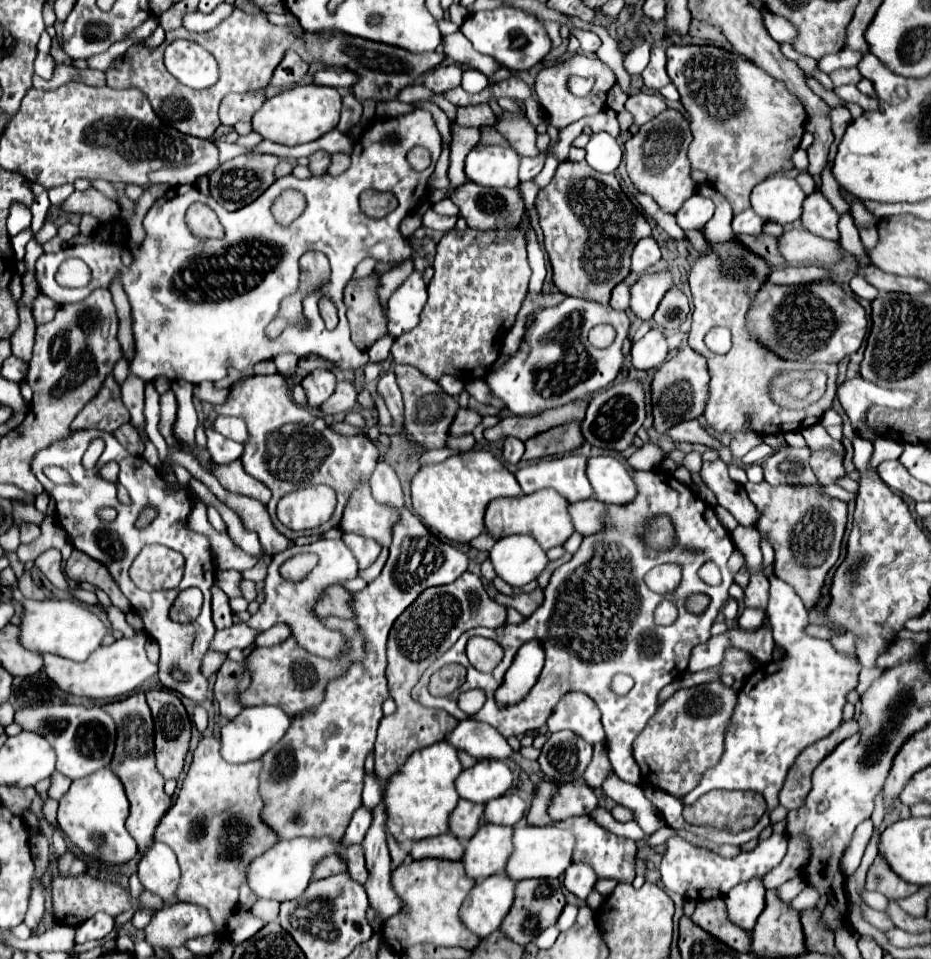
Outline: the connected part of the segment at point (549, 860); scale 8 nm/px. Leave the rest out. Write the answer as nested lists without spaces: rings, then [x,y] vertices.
[[[515,827],[513,829],[513,853],[507,859],[505,873],[513,881],[539,879],[539,877],[559,877],[571,865],[573,853],[573,833],[559,827]]]

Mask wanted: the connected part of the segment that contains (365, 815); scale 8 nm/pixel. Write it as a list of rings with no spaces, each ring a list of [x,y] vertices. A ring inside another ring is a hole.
[[[361,805],[357,811],[355,811],[355,817],[351,819],[351,825],[345,833],[345,837],[341,839],[341,845],[351,845],[351,843],[363,843],[363,837],[369,829],[373,821],[373,811],[367,809],[365,805]]]

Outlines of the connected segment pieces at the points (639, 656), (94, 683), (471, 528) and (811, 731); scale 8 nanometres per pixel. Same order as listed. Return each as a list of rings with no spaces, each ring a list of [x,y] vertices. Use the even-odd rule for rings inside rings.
[[[661,469],[635,471],[633,481],[637,485],[635,499],[625,505],[607,505],[607,519],[603,529],[583,537],[581,547],[571,557],[571,561],[563,563],[551,575],[549,585],[543,589],[545,599],[535,609],[535,613],[525,617],[519,625],[507,623],[493,631],[491,639],[501,645],[503,661],[491,673],[481,673],[469,663],[465,655],[465,637],[461,637],[423,673],[419,683],[413,687],[411,697],[425,707],[445,709],[457,721],[463,721],[469,715],[465,715],[457,707],[459,691],[481,689],[487,701],[481,711],[473,715],[473,719],[489,723],[507,739],[511,735],[523,735],[529,729],[543,727],[561,695],[569,691],[583,691],[597,703],[603,715],[601,721],[605,727],[605,745],[613,771],[627,783],[641,783],[637,763],[633,761],[631,743],[637,733],[641,733],[643,725],[647,725],[649,717],[653,717],[653,713],[657,711],[659,691],[673,679],[677,679],[683,671],[687,671],[693,647],[709,641],[711,625],[727,603],[727,589],[733,583],[733,575],[727,569],[727,559],[733,553],[733,541],[729,537],[729,531],[723,529],[723,525],[719,523],[713,507],[697,497],[687,485],[679,483],[671,473]],[[661,515],[667,515],[673,521],[677,541],[675,545],[679,545],[679,549],[673,547],[669,551],[657,551],[643,541],[649,521]],[[685,547],[697,547],[701,553],[685,553]],[[705,561],[713,561],[721,569],[723,581],[715,587],[703,583],[697,575],[699,567]],[[661,563],[677,563],[683,567],[683,579],[679,587],[665,595],[653,593],[643,581],[645,573]],[[701,591],[711,597],[709,609],[703,615],[689,613],[685,609],[685,599],[691,593]],[[663,599],[675,603],[679,609],[679,617],[667,627],[655,625],[653,621],[653,613]],[[531,639],[537,639],[545,651],[543,671],[523,701],[509,707],[497,707],[493,693],[503,683],[503,675],[513,663],[519,647]],[[447,663],[461,663],[467,669],[467,681],[461,689],[447,697],[431,697],[427,691],[429,677],[433,671]],[[615,673],[627,673],[635,681],[635,687],[629,691],[629,695],[619,699],[613,691],[609,691],[609,679]]]
[[[137,633],[133,639],[125,639],[125,637],[117,639],[109,647],[95,649],[83,663],[47,653],[43,655],[43,671],[61,691],[71,693],[75,697],[89,697],[89,699],[121,697],[135,691],[143,681],[157,675],[159,671],[157,663],[151,663],[145,655],[145,649],[143,649],[145,641],[147,641],[145,633]]]
[[[467,451],[445,459],[437,465],[425,465],[417,471],[411,483],[413,511],[439,539],[443,536],[451,543],[467,544],[473,537],[483,533],[483,515],[489,501],[497,497],[517,497],[521,487],[513,473],[493,457],[489,451]]]
[[[771,575],[769,581],[771,589],[767,617],[773,627],[773,639],[787,649],[785,659],[781,663],[761,665],[745,681],[743,689],[739,691],[739,701],[733,717],[727,725],[725,753],[713,769],[707,769],[703,773],[703,781],[691,793],[673,797],[651,785],[645,787],[645,797],[659,809],[663,821],[669,827],[691,831],[697,837],[717,845],[743,845],[751,839],[757,839],[759,833],[769,825],[769,811],[779,805],[777,795],[785,783],[787,771],[805,747],[827,737],[841,725],[841,713],[847,703],[847,695],[857,687],[857,677],[861,671],[861,661],[855,655],[837,651],[831,641],[805,635],[803,629],[809,623],[809,615],[801,597],[793,591],[791,585],[777,579],[775,575]],[[711,789],[757,791],[767,799],[767,813],[759,819],[757,827],[737,835],[725,835],[719,831],[709,831],[705,827],[691,827],[681,815],[683,807],[695,803],[703,793]]]

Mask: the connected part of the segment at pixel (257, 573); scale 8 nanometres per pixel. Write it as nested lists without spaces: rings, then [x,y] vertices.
[[[263,555],[263,559],[259,559],[257,564],[242,573],[242,577],[247,580],[252,580],[254,582],[264,581],[267,575],[267,567],[269,565],[269,555]]]

